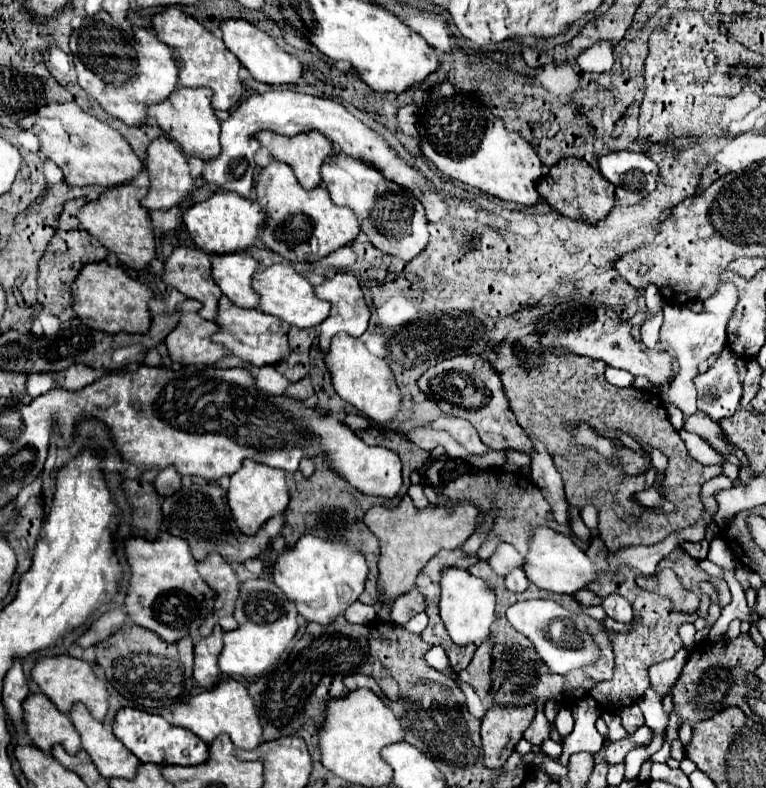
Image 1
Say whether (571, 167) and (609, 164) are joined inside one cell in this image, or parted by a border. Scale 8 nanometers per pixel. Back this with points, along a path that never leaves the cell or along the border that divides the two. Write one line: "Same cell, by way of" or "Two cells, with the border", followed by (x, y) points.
Two cells, with the border (598, 168), (600, 174), (602, 174), (602, 176), (604, 176), (606, 180), (612, 182), (612, 184), (615, 186), (615, 195), (617, 203)

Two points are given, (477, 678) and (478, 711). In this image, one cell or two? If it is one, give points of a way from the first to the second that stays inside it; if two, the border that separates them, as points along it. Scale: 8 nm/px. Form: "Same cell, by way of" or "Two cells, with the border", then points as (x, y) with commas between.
Two cells, with the border (455, 676), (457, 676), (463, 683), (465, 683), (465, 685), (470, 685), (476, 691), (476, 694), (483, 701), (490, 700)

